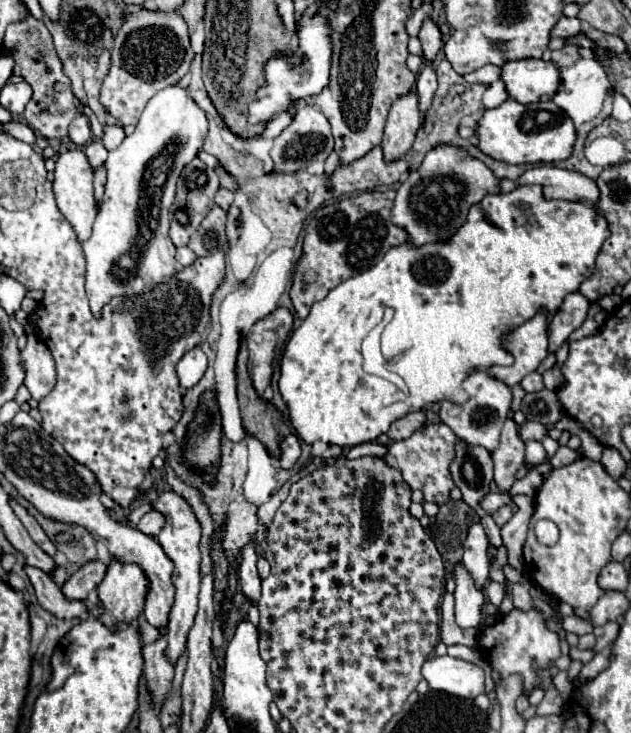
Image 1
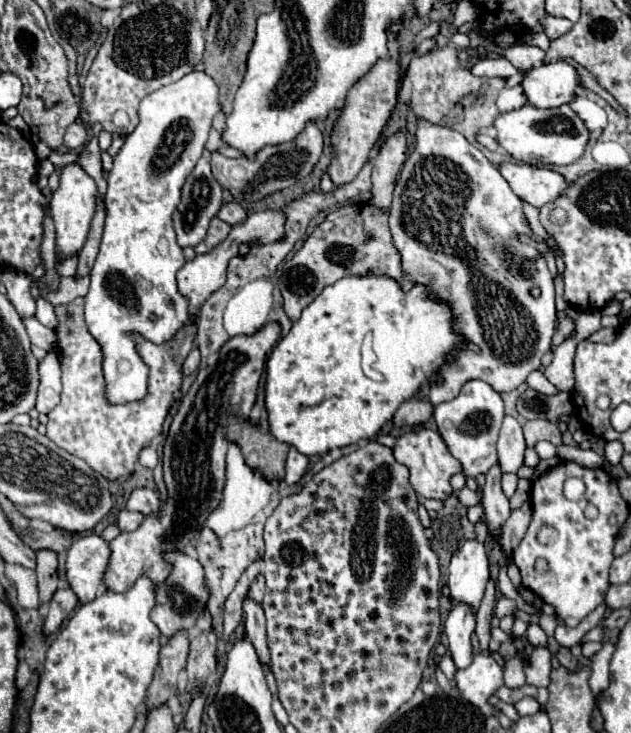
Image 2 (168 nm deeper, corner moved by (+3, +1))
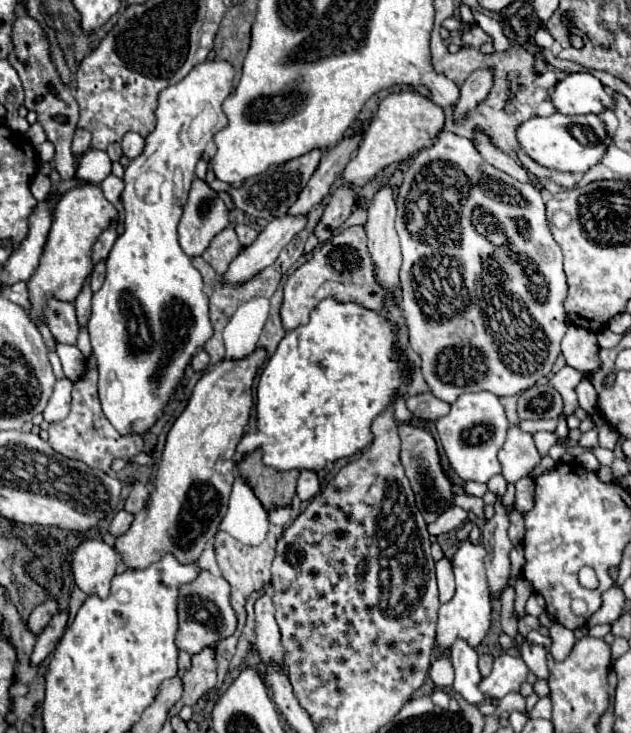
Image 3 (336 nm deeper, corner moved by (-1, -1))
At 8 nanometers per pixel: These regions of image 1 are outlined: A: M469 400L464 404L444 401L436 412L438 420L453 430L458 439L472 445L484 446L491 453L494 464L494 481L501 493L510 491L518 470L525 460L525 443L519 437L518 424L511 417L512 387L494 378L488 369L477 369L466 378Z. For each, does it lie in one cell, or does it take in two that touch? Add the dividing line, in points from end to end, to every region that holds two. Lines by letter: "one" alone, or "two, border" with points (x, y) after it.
A: two, border (510, 416), (502, 423), (499, 443), (492, 453)

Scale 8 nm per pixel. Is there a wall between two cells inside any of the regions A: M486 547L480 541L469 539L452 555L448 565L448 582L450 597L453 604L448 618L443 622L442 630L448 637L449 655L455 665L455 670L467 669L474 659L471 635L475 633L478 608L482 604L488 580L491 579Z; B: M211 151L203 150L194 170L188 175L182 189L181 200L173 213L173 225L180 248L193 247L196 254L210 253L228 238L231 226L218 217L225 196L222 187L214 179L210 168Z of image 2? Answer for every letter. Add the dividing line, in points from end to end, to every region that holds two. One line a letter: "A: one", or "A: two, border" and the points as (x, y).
A: two, border (453, 605), (465, 604), (475, 615)
B: two, border (217, 216), (209, 222), (205, 237), (193, 247)

